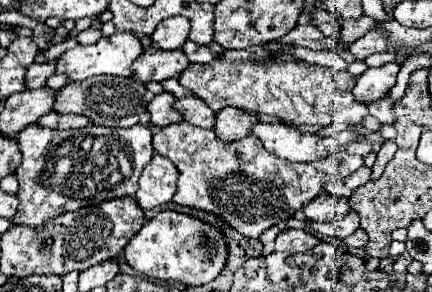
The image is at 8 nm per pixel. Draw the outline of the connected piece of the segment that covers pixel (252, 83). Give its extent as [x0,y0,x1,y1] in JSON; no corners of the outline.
[180,58,368,128]

